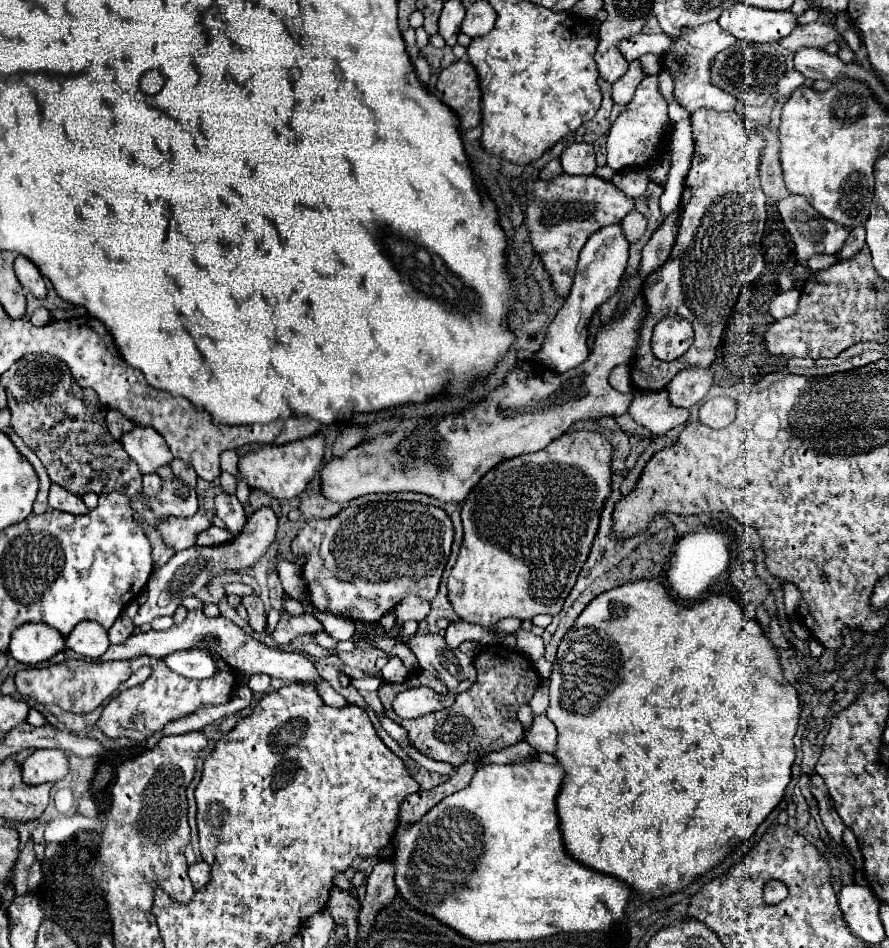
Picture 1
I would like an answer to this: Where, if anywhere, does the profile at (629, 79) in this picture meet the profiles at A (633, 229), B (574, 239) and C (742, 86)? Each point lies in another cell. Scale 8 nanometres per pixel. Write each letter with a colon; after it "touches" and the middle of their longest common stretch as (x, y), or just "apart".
A: apart
B: apart
C: apart

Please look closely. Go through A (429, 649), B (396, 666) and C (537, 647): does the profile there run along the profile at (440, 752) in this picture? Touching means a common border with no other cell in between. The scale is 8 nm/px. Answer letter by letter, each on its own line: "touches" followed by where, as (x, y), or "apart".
A: touches (436, 676)
B: touches (399, 683)
C: touches (524, 656)

